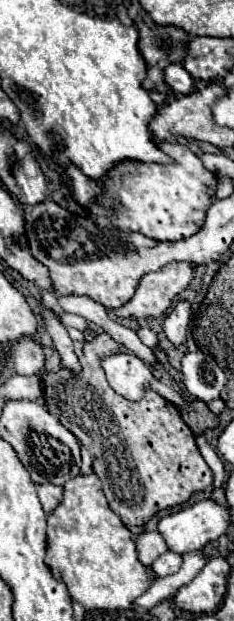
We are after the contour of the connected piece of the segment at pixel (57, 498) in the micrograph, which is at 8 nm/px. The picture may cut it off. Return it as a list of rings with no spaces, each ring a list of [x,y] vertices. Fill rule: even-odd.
[[[42,483],[38,485],[38,497],[40,497],[40,503],[42,503],[42,509],[46,513],[54,511],[58,507],[58,503],[62,501],[62,487],[58,485],[50,485],[50,483]]]

